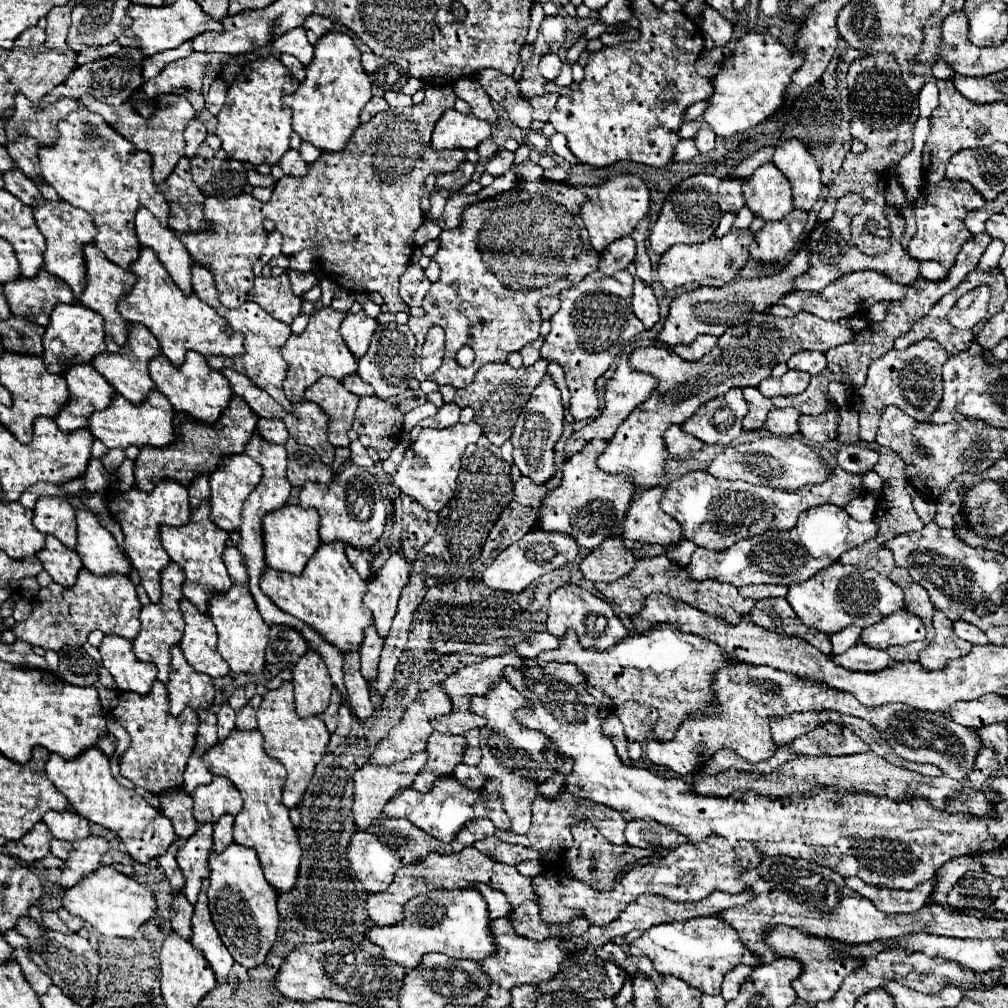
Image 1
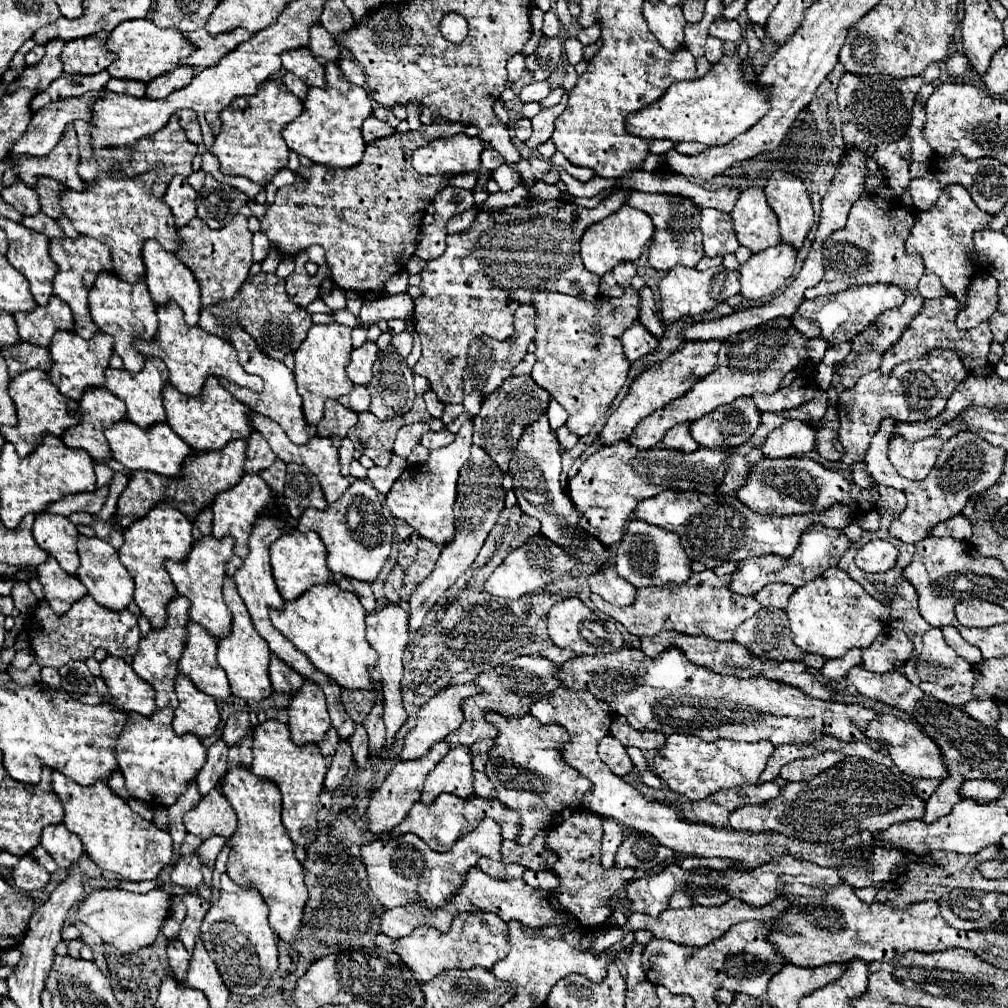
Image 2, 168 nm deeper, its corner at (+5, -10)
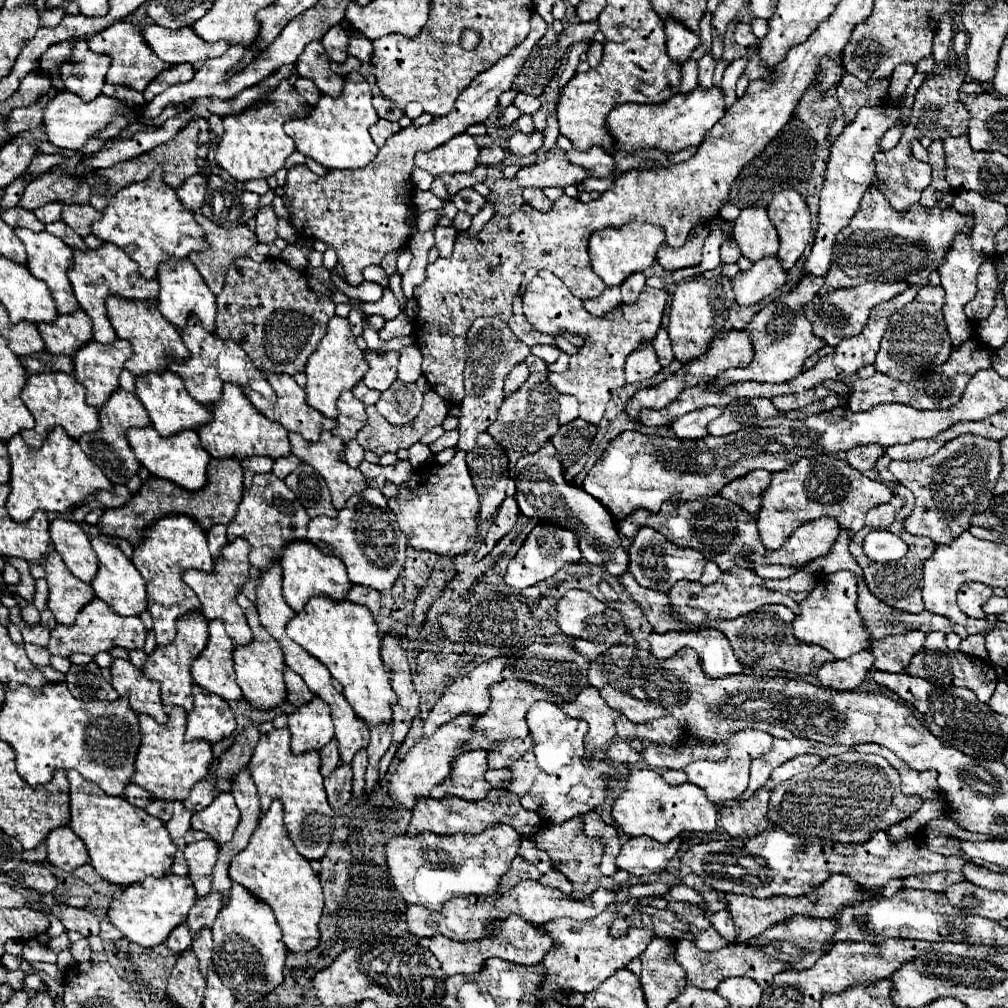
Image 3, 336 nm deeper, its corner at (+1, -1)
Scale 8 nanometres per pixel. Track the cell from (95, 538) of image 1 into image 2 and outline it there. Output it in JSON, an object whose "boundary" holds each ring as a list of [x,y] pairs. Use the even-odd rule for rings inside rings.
{"boundary":[[[81,535],[79,537],[79,557],[81,557],[81,567],[79,567],[77,577],[87,587],[89,595],[93,599],[97,599],[97,603],[105,609],[111,609],[111,611],[127,609],[127,605],[133,601],[135,583],[133,583],[129,571],[121,565],[117,551],[107,541]]]}

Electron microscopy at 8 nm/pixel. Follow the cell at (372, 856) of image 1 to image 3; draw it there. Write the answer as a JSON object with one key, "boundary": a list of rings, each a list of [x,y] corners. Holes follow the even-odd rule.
{"boundary":[[[489,826],[489,830],[481,834],[453,834],[453,836],[437,836],[431,832],[421,832],[417,836],[393,836],[385,846],[387,868],[395,890],[407,904],[421,904],[429,910],[441,910],[441,906],[455,896],[469,894],[497,894],[499,878],[511,866],[511,860],[517,856],[521,836],[513,830],[513,826]]]}

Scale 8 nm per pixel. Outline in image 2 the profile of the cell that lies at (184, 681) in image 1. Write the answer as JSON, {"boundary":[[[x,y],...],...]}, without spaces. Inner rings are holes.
{"boundary":[[[179,675],[175,681],[175,691],[179,697],[179,707],[175,709],[173,729],[177,735],[193,733],[197,737],[211,737],[221,723],[215,699],[199,693],[185,675]]]}

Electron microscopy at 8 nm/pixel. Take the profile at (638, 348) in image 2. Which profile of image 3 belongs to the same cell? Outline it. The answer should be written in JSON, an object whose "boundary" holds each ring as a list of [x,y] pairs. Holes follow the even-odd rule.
{"boundary":[[[643,342],[641,346],[637,346],[637,350],[633,354],[629,354],[629,358],[625,362],[625,380],[641,382],[645,378],[655,376],[659,370],[661,370],[661,364],[659,364],[653,344]]]}

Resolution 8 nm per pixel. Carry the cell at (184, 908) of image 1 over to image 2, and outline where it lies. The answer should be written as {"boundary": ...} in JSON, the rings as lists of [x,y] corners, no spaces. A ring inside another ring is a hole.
{"boundary":[[[179,939],[169,941],[169,945],[167,945],[167,957],[169,957],[169,965],[171,965],[173,977],[179,983],[185,983],[191,955],[189,955],[189,951],[185,951],[185,947],[183,947],[183,943]]]}

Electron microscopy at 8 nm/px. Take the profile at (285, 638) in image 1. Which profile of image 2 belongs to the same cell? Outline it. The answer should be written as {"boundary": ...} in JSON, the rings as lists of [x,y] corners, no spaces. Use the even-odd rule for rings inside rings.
{"boundary":[[[275,655],[271,657],[269,673],[271,673],[271,683],[273,683],[275,693],[295,695],[303,685],[301,675],[297,675],[295,671],[289,671],[289,667],[285,667],[285,663],[281,663],[281,659],[277,659]]]}

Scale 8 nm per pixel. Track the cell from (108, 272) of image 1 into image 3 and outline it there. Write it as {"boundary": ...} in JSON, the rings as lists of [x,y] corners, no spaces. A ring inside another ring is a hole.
{"boundary":[[[107,298],[107,314],[109,320],[117,332],[119,338],[125,338],[133,346],[133,356],[125,362],[125,368],[131,370],[135,376],[143,376],[147,372],[161,372],[167,366],[167,354],[175,358],[187,358],[189,350],[185,348],[179,332],[171,322],[163,318],[163,314],[157,310],[155,302],[133,302],[127,298]]]}

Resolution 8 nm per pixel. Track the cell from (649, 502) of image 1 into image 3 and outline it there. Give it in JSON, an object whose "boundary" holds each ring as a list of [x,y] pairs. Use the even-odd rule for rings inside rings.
{"boundary":[[[643,526],[637,532],[627,554],[629,554],[629,572],[635,576],[635,580],[641,586],[653,588],[659,592],[667,592],[677,580],[699,580],[703,566],[707,562],[703,558],[703,554],[699,554],[697,550],[675,546],[663,534],[659,534],[657,530],[653,530],[649,526]]]}

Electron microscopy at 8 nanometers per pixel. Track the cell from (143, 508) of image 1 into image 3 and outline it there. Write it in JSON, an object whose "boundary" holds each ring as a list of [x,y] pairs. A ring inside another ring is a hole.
{"boundary":[[[185,514],[157,518],[145,528],[139,546],[133,548],[131,560],[147,584],[147,608],[153,616],[157,644],[171,644],[177,634],[175,620],[191,610],[199,610],[199,600],[195,592],[181,580],[183,572],[189,568],[213,570],[213,556],[207,548],[205,532],[193,518]]]}

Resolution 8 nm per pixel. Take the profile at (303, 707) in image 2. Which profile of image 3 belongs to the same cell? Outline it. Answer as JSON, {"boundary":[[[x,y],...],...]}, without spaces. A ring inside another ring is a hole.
{"boundary":[[[313,698],[307,706],[299,706],[289,714],[291,750],[295,754],[307,750],[321,750],[329,738],[333,738],[333,722],[329,718],[329,706],[319,698]]]}

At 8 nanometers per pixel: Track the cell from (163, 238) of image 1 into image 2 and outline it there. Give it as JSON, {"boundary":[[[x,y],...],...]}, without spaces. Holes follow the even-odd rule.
{"boundary":[[[149,241],[143,247],[143,259],[145,259],[145,267],[147,267],[147,275],[145,275],[145,283],[149,285],[149,293],[151,299],[157,307],[173,301],[177,303],[183,313],[185,313],[185,323],[189,323],[191,327],[199,323],[199,309],[201,309],[201,301],[199,301],[199,285],[195,275],[173,255],[167,253],[157,241]]]}

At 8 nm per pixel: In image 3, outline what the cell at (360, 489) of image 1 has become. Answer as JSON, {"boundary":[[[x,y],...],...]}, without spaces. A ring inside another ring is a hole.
{"boundary":[[[373,486],[361,490],[361,494],[353,494],[345,508],[339,510],[337,518],[311,518],[307,538],[321,550],[339,556],[345,562],[349,580],[353,584],[371,586],[379,592],[389,590],[389,586],[393,586],[405,562],[405,534],[401,534],[397,520],[393,518],[393,512],[387,506],[387,498],[381,494],[379,488]]]}

